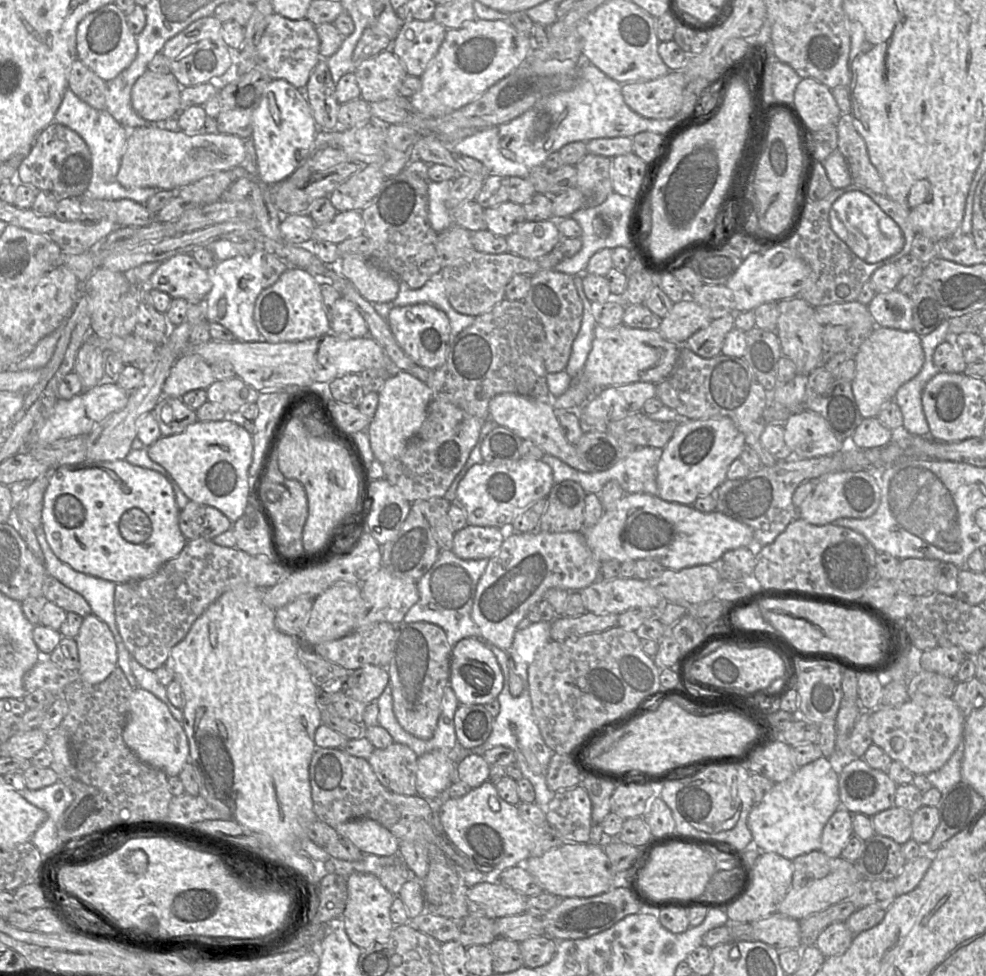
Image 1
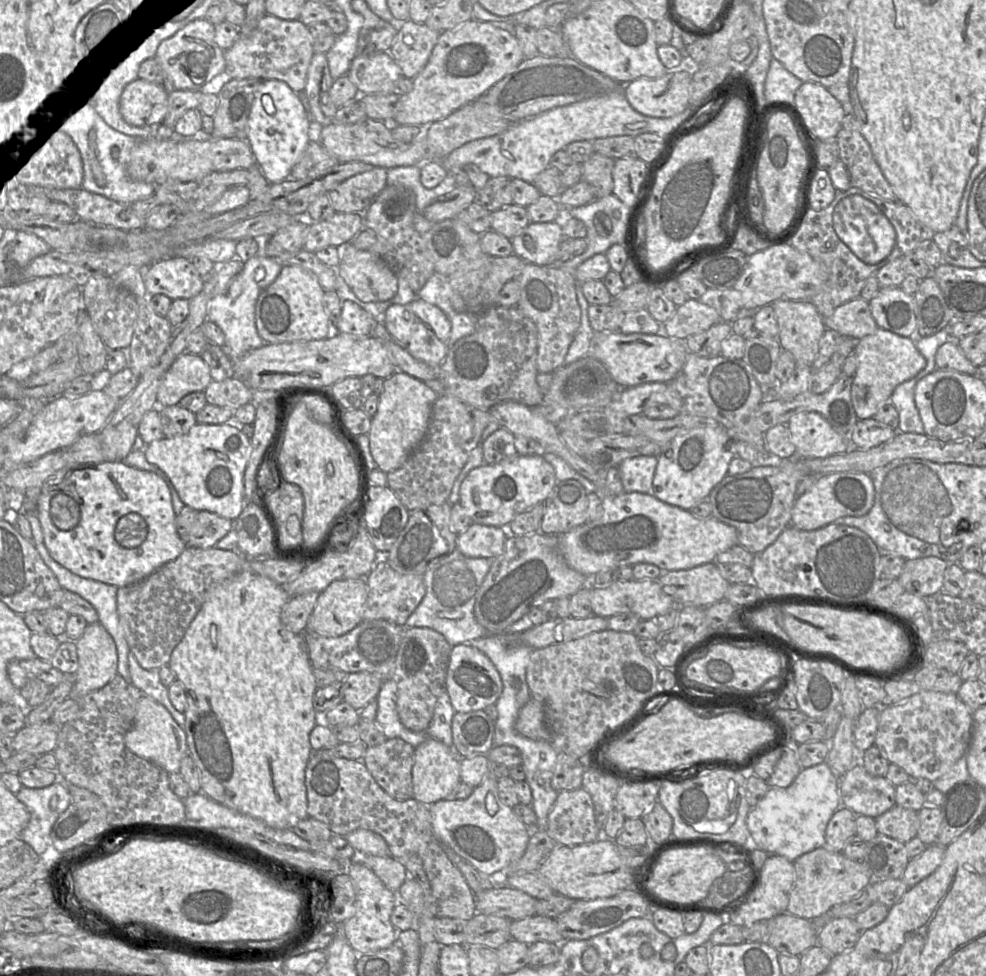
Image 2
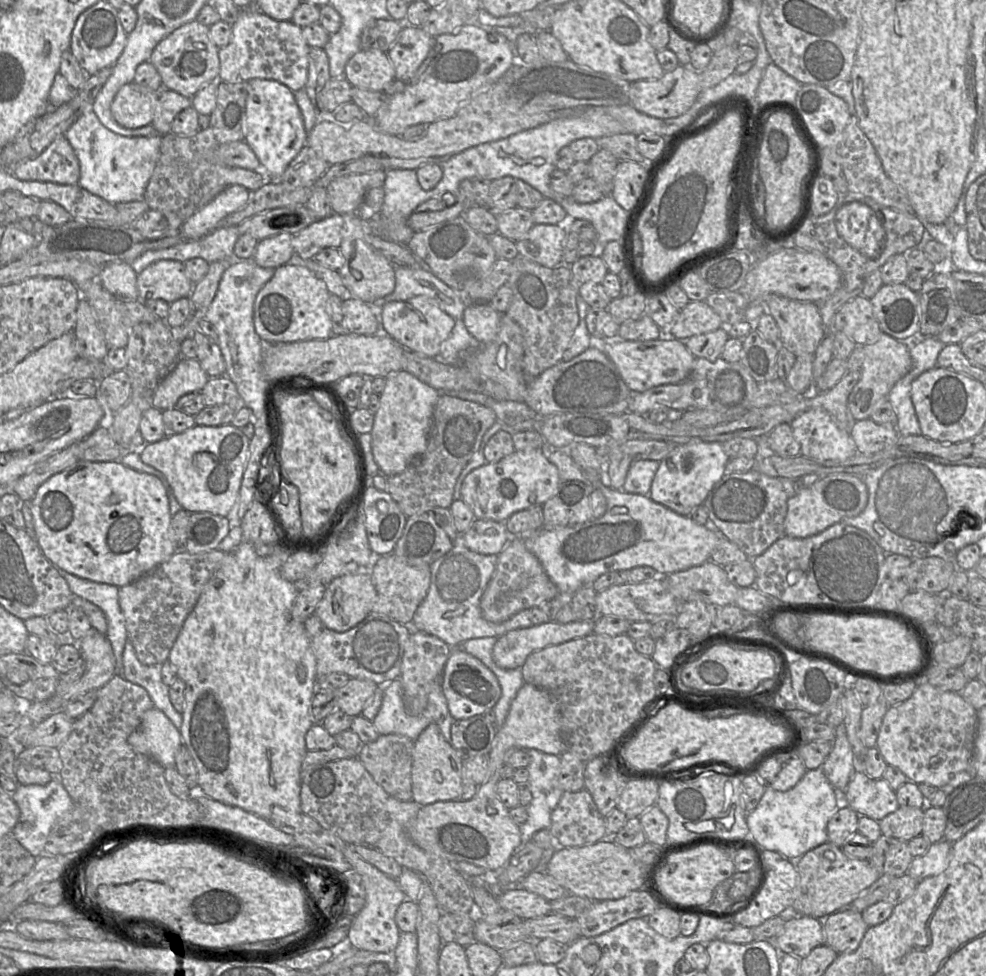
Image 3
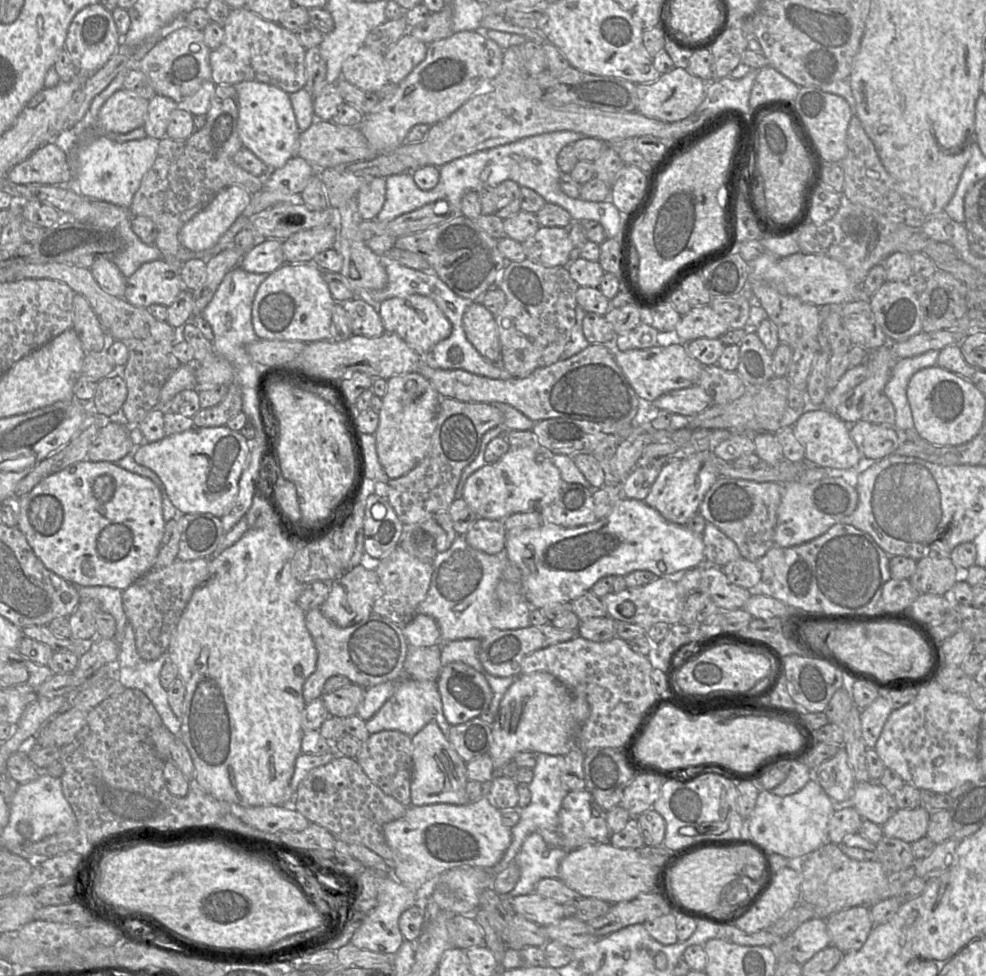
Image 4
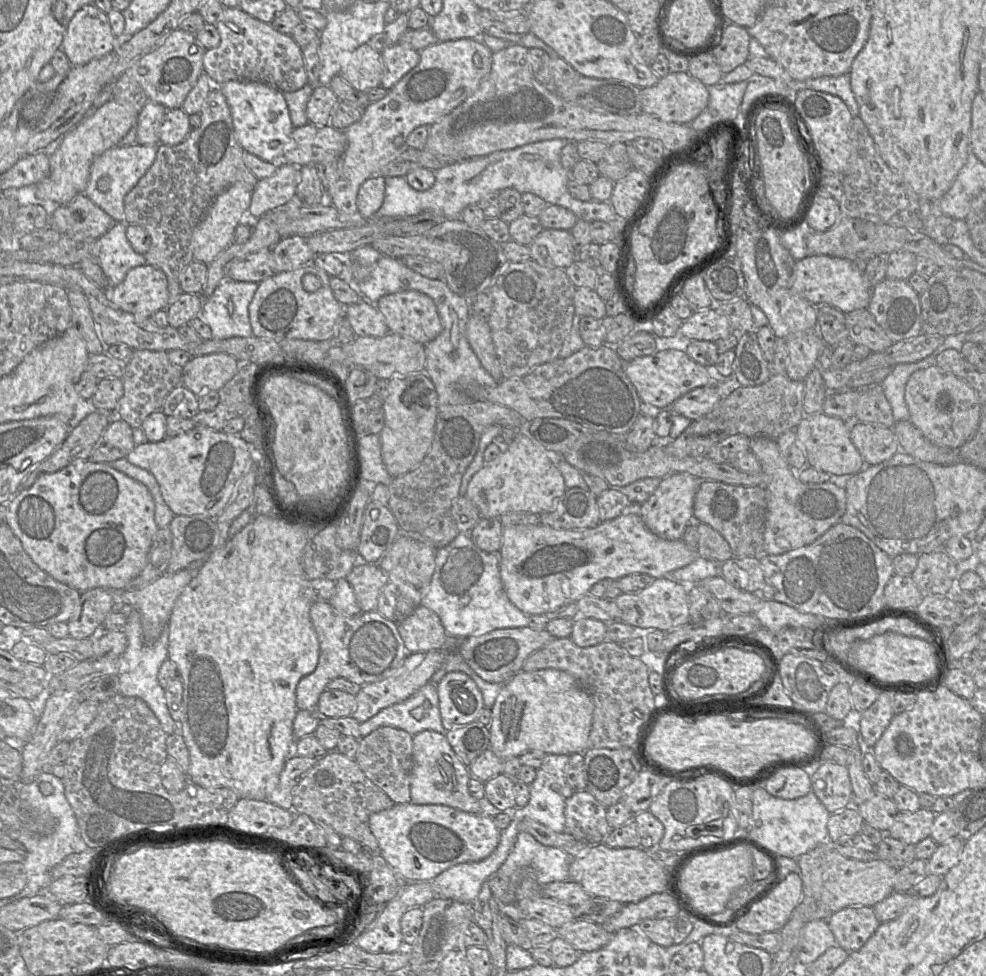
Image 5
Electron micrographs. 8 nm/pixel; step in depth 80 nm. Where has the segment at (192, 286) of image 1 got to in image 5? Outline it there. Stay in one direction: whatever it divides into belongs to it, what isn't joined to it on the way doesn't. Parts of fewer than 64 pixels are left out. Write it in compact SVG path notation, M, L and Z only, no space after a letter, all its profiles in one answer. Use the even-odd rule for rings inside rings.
M147 263L133 267L123 281L108 288L108 298L135 317L149 318L157 310L166 310L168 307L166 275Z

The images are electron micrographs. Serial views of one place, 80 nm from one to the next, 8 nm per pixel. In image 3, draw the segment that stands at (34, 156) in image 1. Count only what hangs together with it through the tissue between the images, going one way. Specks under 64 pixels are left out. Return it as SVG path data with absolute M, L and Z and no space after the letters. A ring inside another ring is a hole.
M64 134L57 136L38 156L16 164L11 173L19 180L77 184L80 166Z

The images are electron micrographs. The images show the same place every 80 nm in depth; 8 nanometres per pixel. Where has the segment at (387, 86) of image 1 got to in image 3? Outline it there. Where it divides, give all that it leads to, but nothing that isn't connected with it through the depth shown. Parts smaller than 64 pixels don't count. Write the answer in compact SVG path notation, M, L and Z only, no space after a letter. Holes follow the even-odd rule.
M361 49L346 63L343 78L345 78L352 87L382 92L388 83L395 80L395 70L387 52L379 49Z

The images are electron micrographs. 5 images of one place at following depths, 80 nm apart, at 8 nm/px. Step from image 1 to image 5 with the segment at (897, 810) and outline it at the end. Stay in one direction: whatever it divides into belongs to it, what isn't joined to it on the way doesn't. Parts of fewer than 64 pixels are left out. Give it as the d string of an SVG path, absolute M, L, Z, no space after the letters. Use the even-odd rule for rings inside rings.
M922 807L915 812L899 812L885 835L916 845L930 836L935 816L936 814L931 809Z

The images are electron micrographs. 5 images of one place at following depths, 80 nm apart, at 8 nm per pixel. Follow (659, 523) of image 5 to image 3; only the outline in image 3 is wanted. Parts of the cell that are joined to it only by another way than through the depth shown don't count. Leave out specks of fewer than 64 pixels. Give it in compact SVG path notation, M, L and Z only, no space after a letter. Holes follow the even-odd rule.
M689 442L676 448L659 463L649 497L674 512L689 516L694 508L704 503L713 487L727 472L730 458L720 442Z

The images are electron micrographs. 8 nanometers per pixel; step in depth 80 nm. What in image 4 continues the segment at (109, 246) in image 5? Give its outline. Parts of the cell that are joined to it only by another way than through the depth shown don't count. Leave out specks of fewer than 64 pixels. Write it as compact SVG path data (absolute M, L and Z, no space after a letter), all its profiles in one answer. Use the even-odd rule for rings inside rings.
M130 219L120 221L116 230L124 242L124 246L110 258L126 278L131 276L142 264L161 259L161 252L154 244L144 244L132 231Z

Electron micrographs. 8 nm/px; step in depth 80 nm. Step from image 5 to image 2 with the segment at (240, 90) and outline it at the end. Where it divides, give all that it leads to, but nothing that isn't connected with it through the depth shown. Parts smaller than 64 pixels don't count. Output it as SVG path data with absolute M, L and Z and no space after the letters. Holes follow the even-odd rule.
M263 80L260 82L247 119L247 138L255 161L265 179L273 184L289 178L291 169L299 160L311 139L315 139L315 128L297 94L281 80Z

